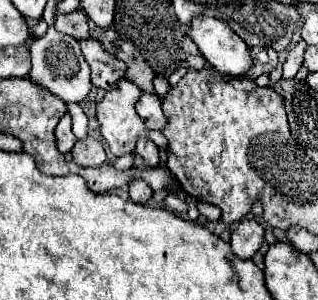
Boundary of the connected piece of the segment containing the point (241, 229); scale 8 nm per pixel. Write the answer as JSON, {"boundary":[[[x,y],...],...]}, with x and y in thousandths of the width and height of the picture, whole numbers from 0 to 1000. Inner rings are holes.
{"boundary":[[[767,727],[730,753],[730,840],[748,860],[792,860],[830,807],[830,760],[799,727]]]}

